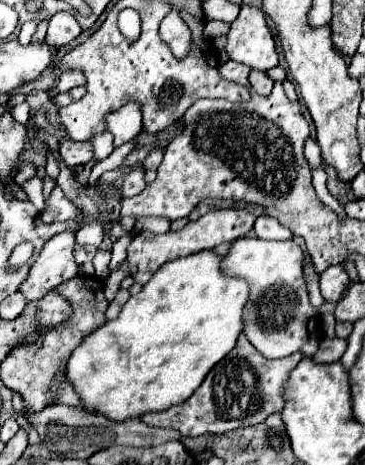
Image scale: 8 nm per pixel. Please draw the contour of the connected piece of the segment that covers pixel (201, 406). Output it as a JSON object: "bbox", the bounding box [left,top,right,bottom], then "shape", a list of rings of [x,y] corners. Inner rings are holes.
{"bbox":[141,336,303,436],"shape":[[[239,336],[237,346],[221,360],[217,362],[203,384],[197,388],[197,392],[185,400],[183,404],[177,404],[173,408],[167,408],[163,412],[147,412],[147,416],[141,416],[141,420],[149,426],[163,426],[163,428],[175,428],[183,436],[201,436],[201,434],[223,434],[227,430],[237,430],[245,426],[253,426],[263,422],[269,414],[283,410],[283,392],[289,380],[289,374],[299,364],[303,356],[299,352],[285,356],[281,360],[269,360],[263,354],[255,352],[255,346],[247,340],[247,336]]]}

